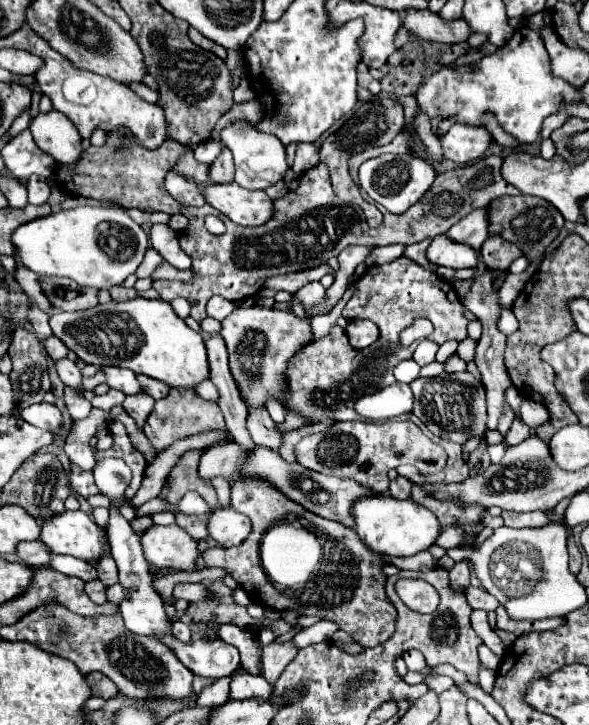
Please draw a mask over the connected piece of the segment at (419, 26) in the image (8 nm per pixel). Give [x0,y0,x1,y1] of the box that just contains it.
[402,11,470,45]

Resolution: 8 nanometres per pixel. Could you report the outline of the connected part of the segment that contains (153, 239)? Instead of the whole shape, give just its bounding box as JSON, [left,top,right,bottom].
[150,223,190,269]

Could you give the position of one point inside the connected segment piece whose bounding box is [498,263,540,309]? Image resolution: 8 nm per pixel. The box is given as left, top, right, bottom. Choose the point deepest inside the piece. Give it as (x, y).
(514, 284)

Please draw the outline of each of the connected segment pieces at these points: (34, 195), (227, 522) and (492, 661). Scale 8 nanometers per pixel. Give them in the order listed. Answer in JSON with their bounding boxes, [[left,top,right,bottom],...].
[[26,175,50,205],[208,507,250,547],[480,645,500,669]]

